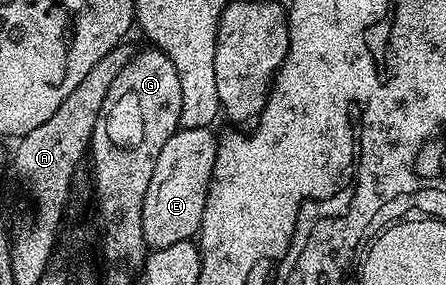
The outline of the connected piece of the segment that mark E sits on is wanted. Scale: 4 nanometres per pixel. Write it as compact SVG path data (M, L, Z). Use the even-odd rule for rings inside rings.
M178 128L177 132L171 135L171 139L167 139L167 143L163 143L163 151L159 151L159 155L153 162L151 183L147 187L143 199L143 223L141 226L143 227L143 239L150 250L171 247L171 243L187 241L198 236L217 154L218 138L213 137L213 132L212 128Z

